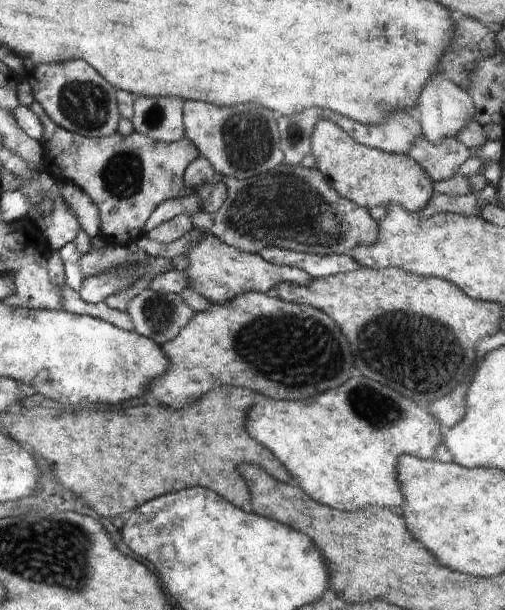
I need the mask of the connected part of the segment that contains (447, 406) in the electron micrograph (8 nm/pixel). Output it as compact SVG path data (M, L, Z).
M460 385L454 389L454 393L442 397L440 401L432 403L432 413L436 416L436 419L440 422L440 429L445 434L446 430L452 429L456 423L462 421L462 417L466 415L466 393L468 393L468 387L462 389Z

